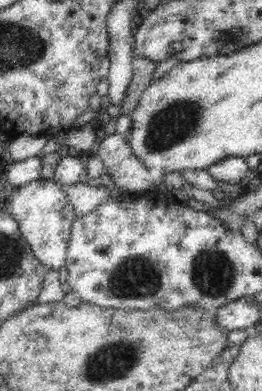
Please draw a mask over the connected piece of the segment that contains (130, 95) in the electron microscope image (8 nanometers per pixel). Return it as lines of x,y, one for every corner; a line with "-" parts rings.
135,56
133,60
133,72
131,80
129,81
127,90
124,92
122,100
121,112
122,114
130,114
137,106
140,96
147,88
147,85
153,80
151,75
156,69
157,64

